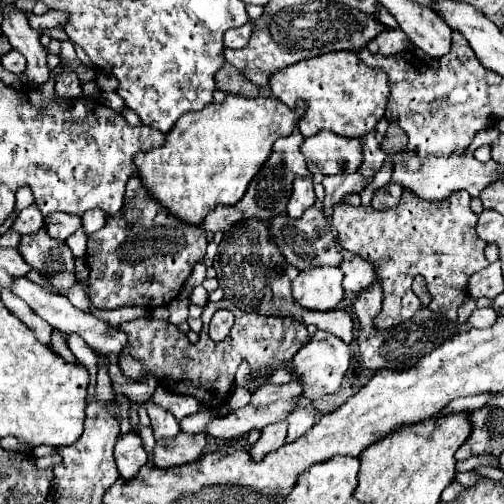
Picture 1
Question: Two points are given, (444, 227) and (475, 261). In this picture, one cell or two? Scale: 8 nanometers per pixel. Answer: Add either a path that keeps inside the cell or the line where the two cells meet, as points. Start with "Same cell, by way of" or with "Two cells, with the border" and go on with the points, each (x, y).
Same cell, by way of (454, 251)

